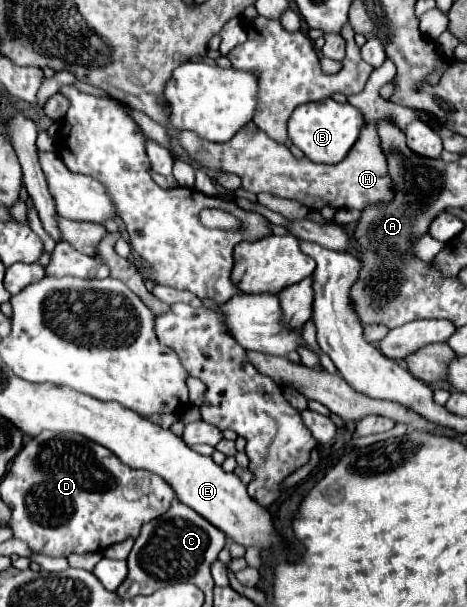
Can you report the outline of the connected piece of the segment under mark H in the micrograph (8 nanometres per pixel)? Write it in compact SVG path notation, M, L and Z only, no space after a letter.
M254 122L238 130L230 142L216 144L198 140L194 132L180 132L178 142L200 166L240 176L242 188L248 186L250 192L270 192L280 198L300 198L308 208L314 206L314 210L320 210L322 206L364 210L374 204L386 204L394 198L394 182L388 176L386 156L374 124L366 124L360 130L360 138L356 140L354 148L340 164L335 165L316 164L308 158L294 158L284 144L270 140Z

